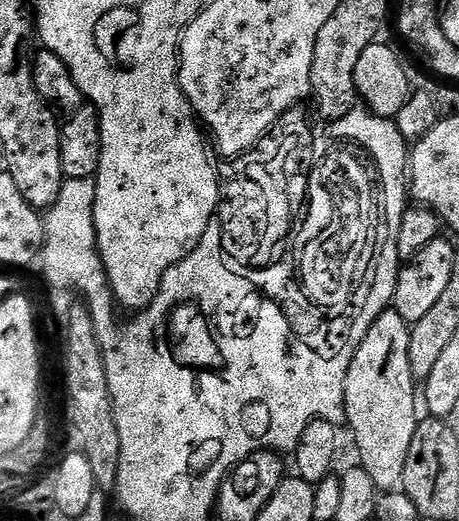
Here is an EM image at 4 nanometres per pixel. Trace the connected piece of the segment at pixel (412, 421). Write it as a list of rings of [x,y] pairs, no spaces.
[[[393,307],[388,308],[387,312],[373,323],[373,327],[369,329],[369,333],[359,347],[357,347],[356,354],[353,355],[352,365],[347,372],[345,379],[345,411],[347,412],[347,420],[345,422],[346,428],[351,428],[351,433],[355,436],[355,445],[359,448],[358,464],[366,471],[373,479],[376,490],[379,491],[395,491],[402,486],[403,476],[405,475],[405,459],[409,459],[409,447],[413,443],[413,435],[415,428],[419,426],[421,414],[415,410],[415,401],[417,405],[417,382],[413,371],[409,365],[409,341],[411,339],[411,325],[405,319],[401,319],[401,315]]]

